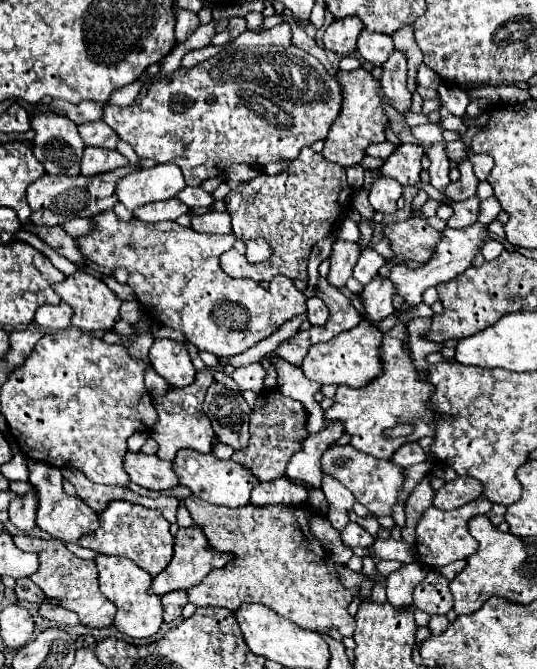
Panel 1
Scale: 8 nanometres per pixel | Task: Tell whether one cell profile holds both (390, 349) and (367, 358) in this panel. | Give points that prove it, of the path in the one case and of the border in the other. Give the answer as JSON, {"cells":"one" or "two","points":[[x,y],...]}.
{"cells":"two","points":[[340,385],[345,385],[349,388],[362,388],[369,384],[373,378],[382,374],[380,347],[383,334]]}

